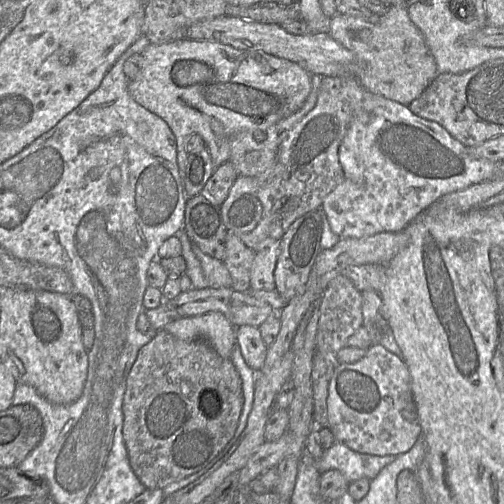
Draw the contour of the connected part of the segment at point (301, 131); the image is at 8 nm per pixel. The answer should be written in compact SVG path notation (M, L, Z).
M350 76L321 77L320 88L318 91L315 106L290 131L288 131L285 134L284 138L282 139L279 145L276 163L273 166L273 168L255 177L239 176L234 182L233 186L230 189L227 199L220 206L221 214L223 217L224 224L227 228L227 231L232 231L247 247L257 252L274 243L278 242L280 244L285 231L297 218L303 216L308 212L318 210L321 208L325 197L328 194L330 194L339 184L343 183L345 180L345 175L339 163L339 158L338 158L339 145L353 117L354 110L359 108L359 102L362 101L363 92L364 92L364 89L362 88L362 85L354 77L350 77Z

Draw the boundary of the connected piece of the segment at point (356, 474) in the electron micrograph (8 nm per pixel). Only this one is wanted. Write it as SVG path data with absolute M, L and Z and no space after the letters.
M335 442L324 451L321 458L314 460L313 464L321 474L333 469L339 470L351 483L360 478L373 480L396 456L362 454Z

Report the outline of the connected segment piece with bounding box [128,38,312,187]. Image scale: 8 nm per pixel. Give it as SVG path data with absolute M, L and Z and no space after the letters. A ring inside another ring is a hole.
M184 38L181 40L176 40L163 44L151 43L140 53L140 55L144 59L143 67L140 73L136 76L136 78L134 80L129 81L128 91L137 103L145 107L150 112L162 118L169 125L172 132L174 133L177 142L177 162L180 177L183 182L183 187L185 179L186 161L188 157L188 153L185 149L186 136L196 133L203 138L206 147L211 155L212 163L215 170L222 164L229 161L231 140L236 133L241 131L257 130L257 129L266 130L267 128L275 125L281 119L297 111L304 104L304 102L306 101L312 90L312 75L307 70L302 68L298 63L292 62L284 58L279 58L261 51L240 50L230 45L219 42L200 41L200 40L193 40L190 38Z

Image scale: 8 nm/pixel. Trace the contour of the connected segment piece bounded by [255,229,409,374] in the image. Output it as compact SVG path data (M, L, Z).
M403 229L400 232L382 232L364 238L342 238L333 248L320 251L303 289L280 310L280 332L275 342L267 347L267 355L262 369L255 373L268 372L289 351L300 321L310 305L321 296L332 279L341 275L348 266L386 265L407 245L408 241L409 237Z

